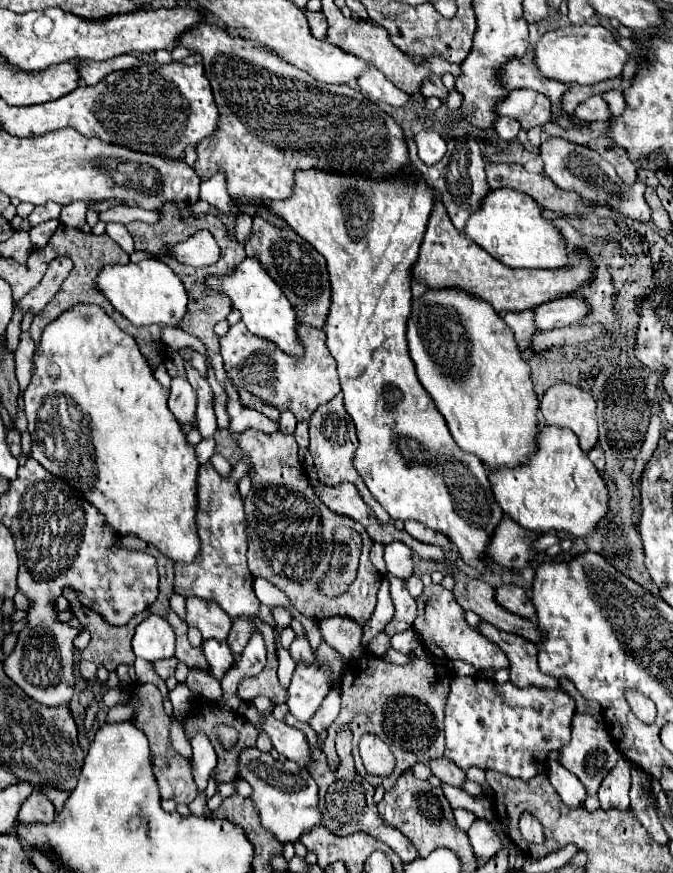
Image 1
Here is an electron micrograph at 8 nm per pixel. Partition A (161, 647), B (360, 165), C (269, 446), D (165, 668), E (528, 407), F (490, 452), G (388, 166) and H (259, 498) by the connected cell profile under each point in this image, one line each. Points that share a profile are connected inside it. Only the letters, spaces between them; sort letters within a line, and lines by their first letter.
A
B G
C H
D
E F

